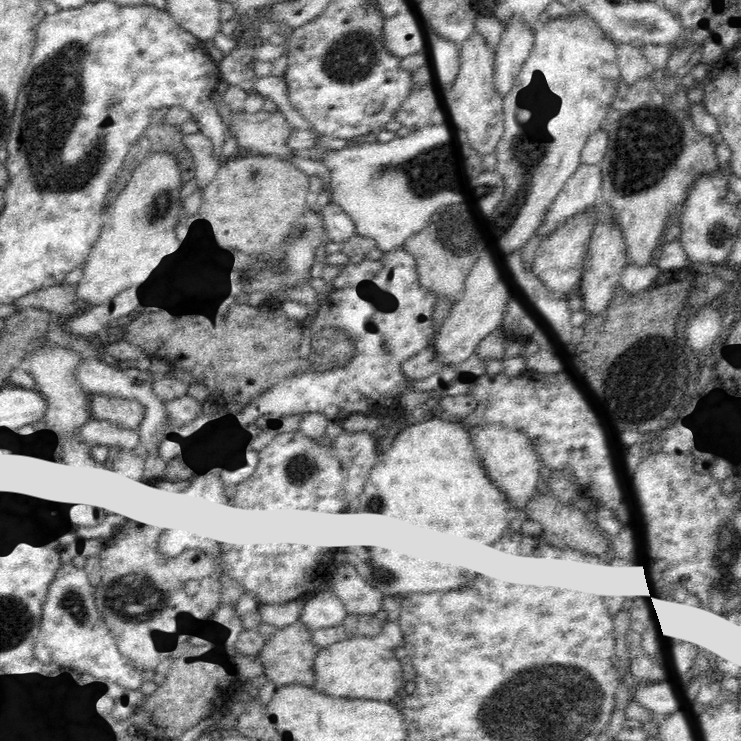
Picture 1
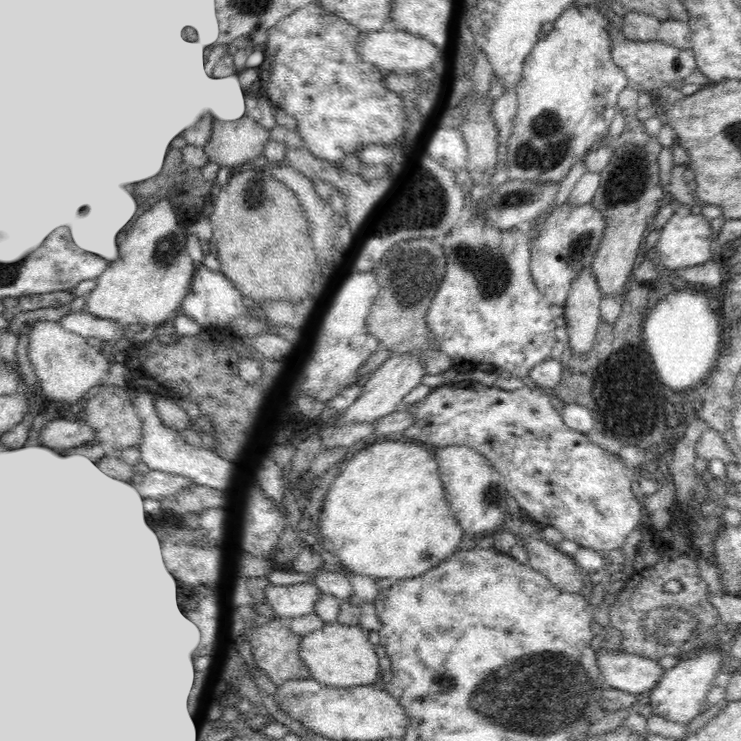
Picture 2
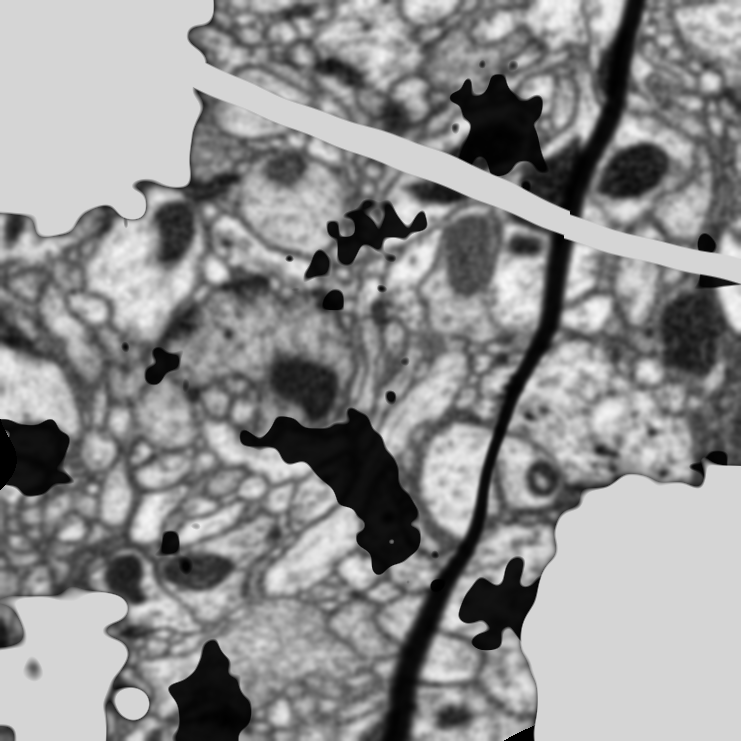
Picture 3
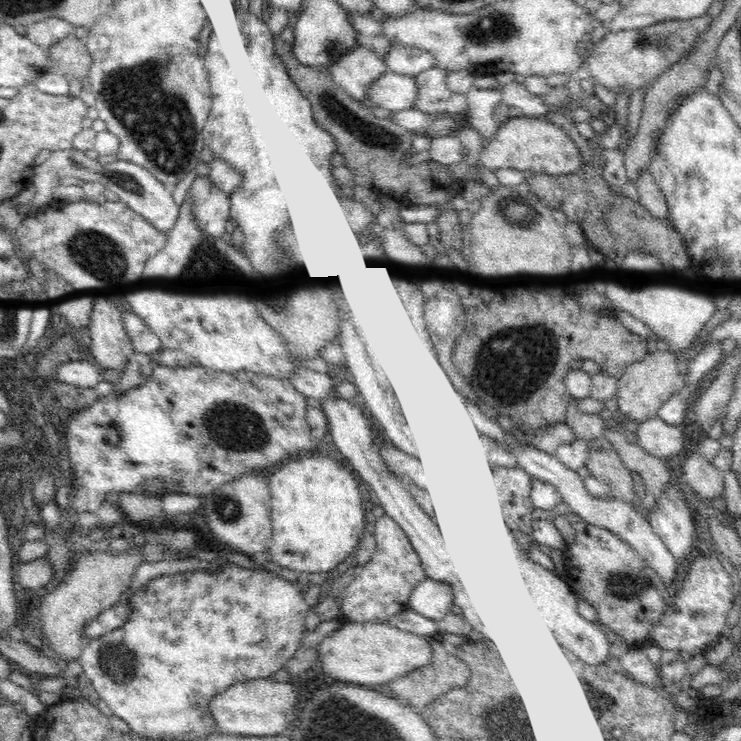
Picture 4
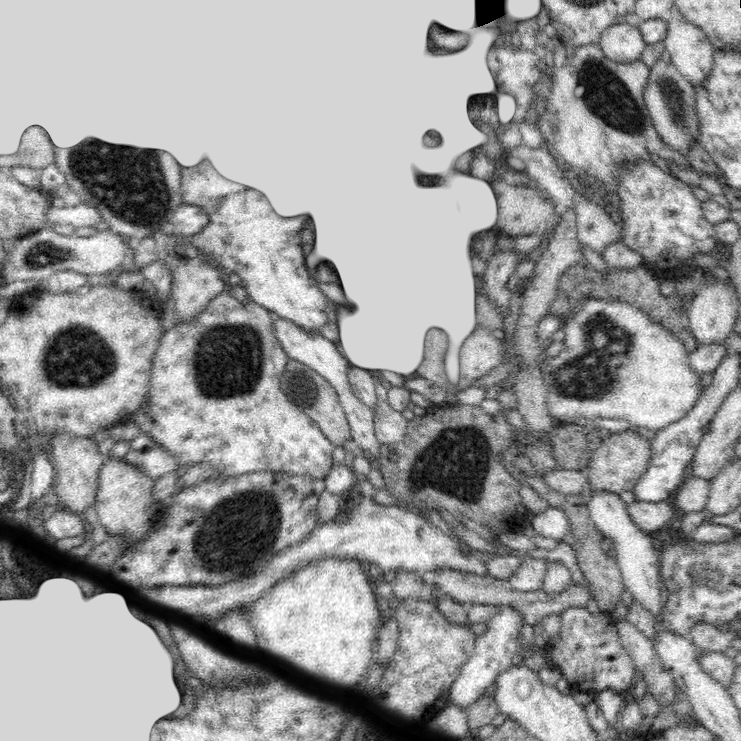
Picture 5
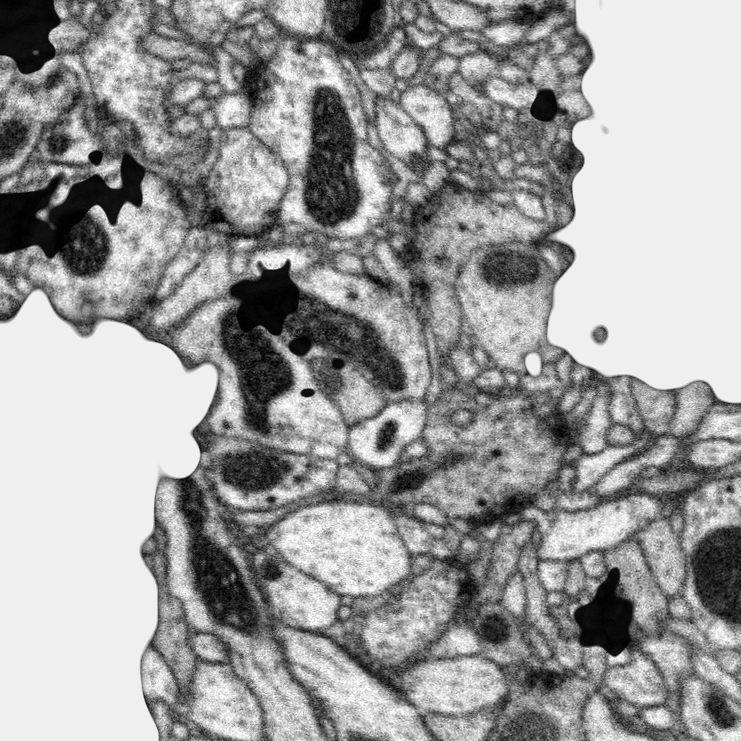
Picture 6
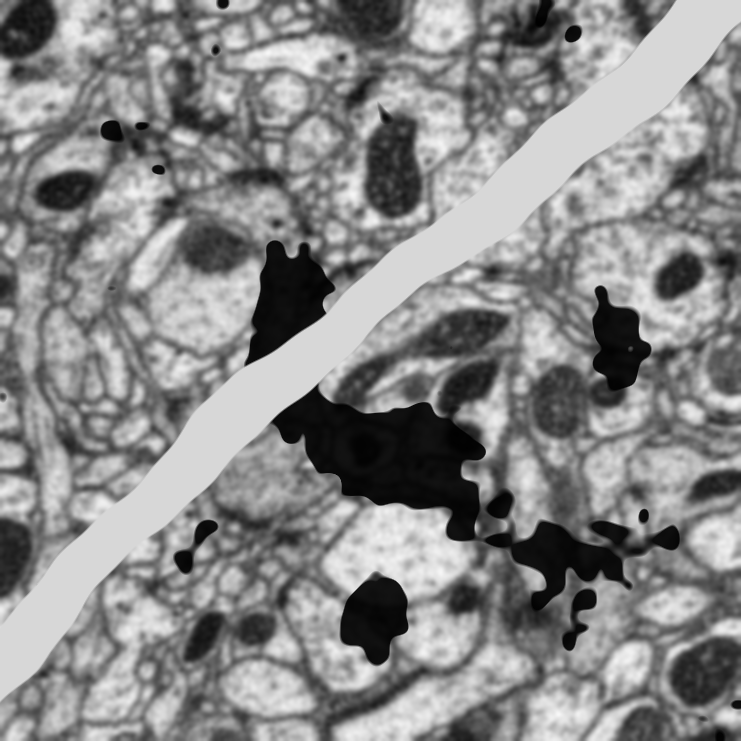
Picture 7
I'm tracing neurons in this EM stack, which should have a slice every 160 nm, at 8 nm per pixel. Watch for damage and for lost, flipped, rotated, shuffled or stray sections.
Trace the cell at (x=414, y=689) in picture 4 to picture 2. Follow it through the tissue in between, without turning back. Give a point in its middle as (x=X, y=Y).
(x=276, y=653)

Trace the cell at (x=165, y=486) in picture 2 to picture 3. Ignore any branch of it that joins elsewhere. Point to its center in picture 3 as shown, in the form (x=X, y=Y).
(x=146, y=523)

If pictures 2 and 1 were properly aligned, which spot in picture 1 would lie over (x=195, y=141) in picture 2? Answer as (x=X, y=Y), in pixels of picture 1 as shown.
(x=196, y=128)

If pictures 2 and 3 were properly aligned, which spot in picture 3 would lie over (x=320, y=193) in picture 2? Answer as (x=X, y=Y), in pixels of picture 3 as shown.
(x=353, y=159)

